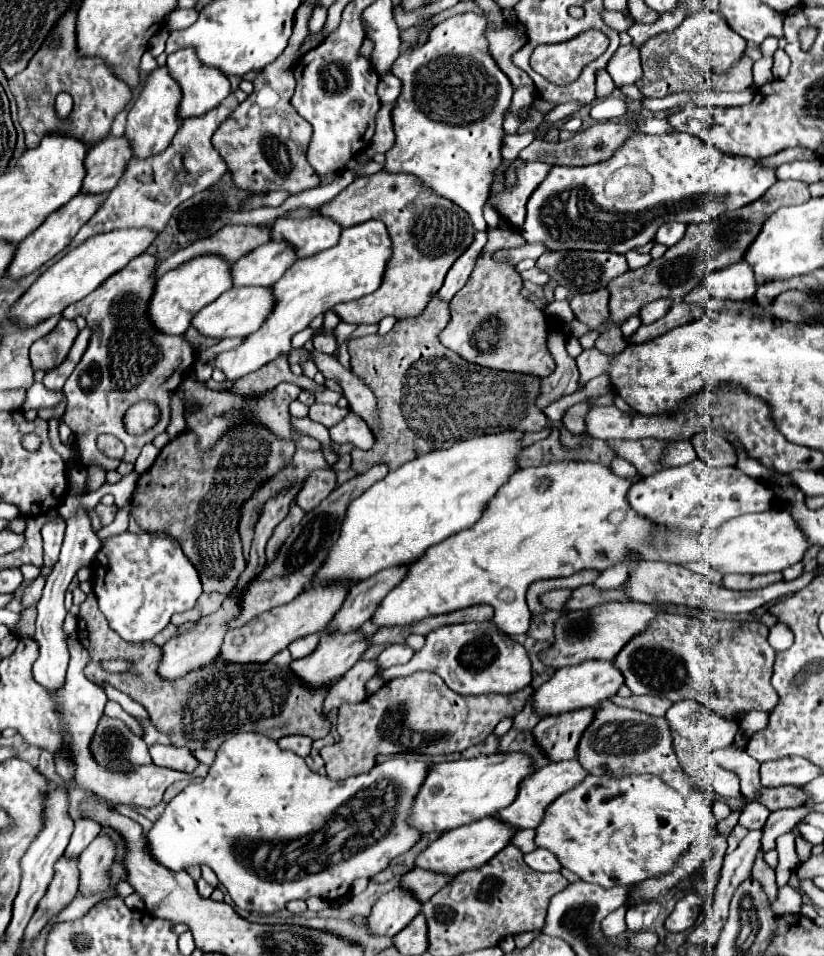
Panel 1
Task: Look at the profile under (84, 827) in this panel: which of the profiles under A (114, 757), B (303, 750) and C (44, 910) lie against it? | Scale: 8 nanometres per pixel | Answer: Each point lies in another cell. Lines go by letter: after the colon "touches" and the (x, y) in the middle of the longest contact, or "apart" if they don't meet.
A: apart
B: apart
C: touches (71, 855)

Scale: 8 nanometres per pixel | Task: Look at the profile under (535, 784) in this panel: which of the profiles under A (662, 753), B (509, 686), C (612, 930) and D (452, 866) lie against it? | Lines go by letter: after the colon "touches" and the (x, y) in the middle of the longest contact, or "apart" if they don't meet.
A: touches (583, 765)
B: apart
C: apart
D: touches (508, 822)

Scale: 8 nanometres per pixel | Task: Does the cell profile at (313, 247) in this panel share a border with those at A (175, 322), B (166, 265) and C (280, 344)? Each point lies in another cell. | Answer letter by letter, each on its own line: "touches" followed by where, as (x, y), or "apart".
A: apart
B: touches (271, 231)
C: touches (323, 250)

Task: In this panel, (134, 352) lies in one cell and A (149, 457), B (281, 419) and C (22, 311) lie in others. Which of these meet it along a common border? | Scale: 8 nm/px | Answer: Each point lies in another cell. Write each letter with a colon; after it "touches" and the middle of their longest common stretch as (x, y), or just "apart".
A: touches (140, 451)
B: touches (182, 381)
C: touches (103, 282)

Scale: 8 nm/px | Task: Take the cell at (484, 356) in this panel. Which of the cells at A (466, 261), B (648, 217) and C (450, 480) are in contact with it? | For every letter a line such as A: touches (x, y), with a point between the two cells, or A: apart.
A: touches (473, 267)
B: touches (522, 236)
C: apart

